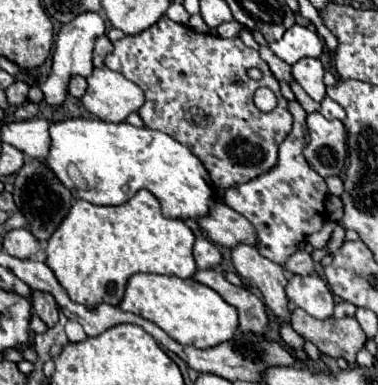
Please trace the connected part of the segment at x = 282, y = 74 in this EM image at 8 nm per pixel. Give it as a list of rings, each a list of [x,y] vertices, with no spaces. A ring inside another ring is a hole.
[[[262,45],[262,47],[260,47],[260,57],[268,63],[272,75],[274,75],[278,81],[284,81],[284,83],[288,83],[288,85],[294,81],[292,71],[290,71],[290,65],[288,65],[286,61],[278,59],[278,55],[274,55],[274,51],[270,51],[270,47]]]

